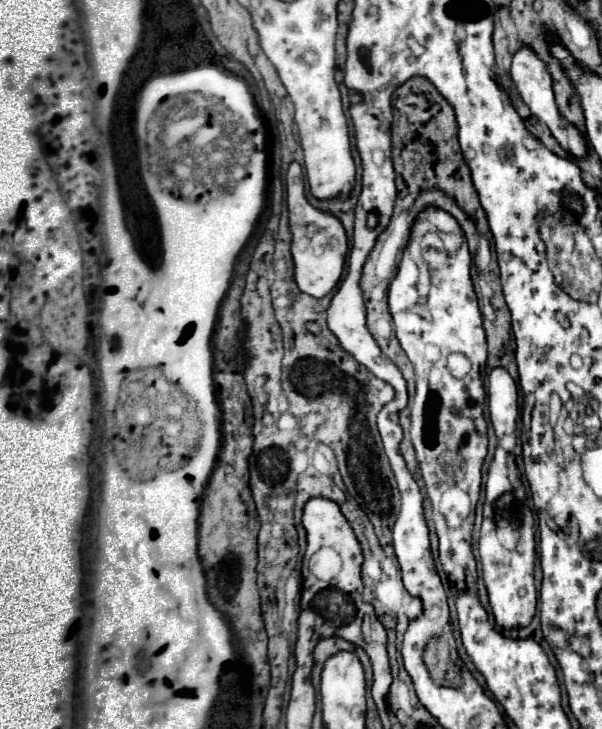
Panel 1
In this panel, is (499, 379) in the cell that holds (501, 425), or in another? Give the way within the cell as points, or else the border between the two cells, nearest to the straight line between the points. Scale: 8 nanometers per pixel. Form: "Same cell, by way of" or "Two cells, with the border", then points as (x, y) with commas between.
Same cell, by way of (500, 403)

